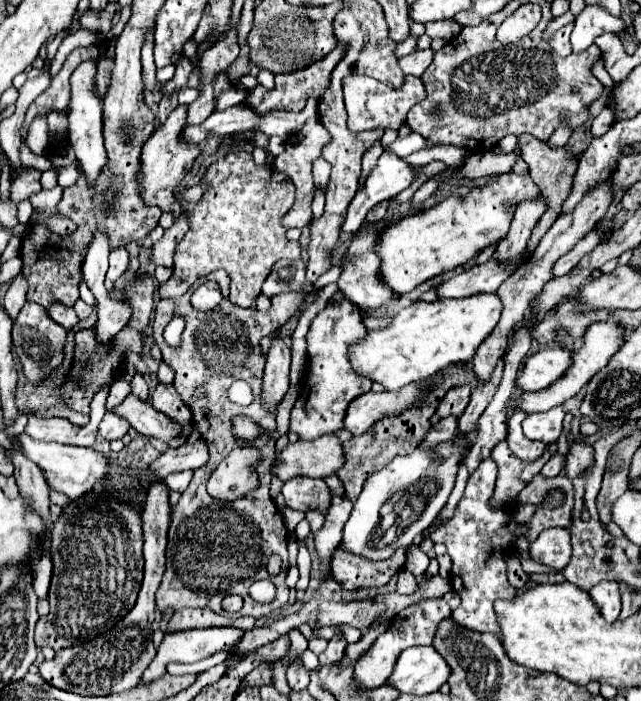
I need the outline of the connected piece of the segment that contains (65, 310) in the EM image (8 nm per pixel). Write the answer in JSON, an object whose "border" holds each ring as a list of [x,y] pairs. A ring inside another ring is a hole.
{"border":[[[61,303],[51,305],[51,309],[49,309],[49,317],[51,317],[55,323],[59,323],[61,327],[65,327],[67,331],[73,329],[73,327],[79,323],[79,317],[75,315],[75,311],[73,311],[71,307],[61,305]]]}

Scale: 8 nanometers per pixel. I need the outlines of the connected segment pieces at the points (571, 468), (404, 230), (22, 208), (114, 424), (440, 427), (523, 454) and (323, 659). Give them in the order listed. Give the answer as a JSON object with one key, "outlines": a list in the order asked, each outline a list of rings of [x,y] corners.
{"outlines":[[[[583,439],[571,443],[567,463],[565,463],[565,473],[569,479],[581,475],[593,461],[593,447],[587,445]]],[[[509,171],[485,187],[471,189],[465,197],[451,195],[419,215],[393,223],[383,231],[377,243],[377,253],[383,259],[383,281],[399,295],[405,295],[417,285],[465,265],[485,247],[503,241],[509,233],[515,207],[527,199],[535,201],[539,195],[539,187],[533,183],[529,173],[517,175]]],[[[23,199],[23,201],[17,205],[17,219],[19,219],[19,223],[21,223],[21,225],[25,225],[25,223],[29,221],[32,212],[33,207],[30,201]]],[[[109,411],[105,413],[105,417],[103,417],[101,425],[99,425],[99,433],[101,433],[107,441],[121,439],[129,429],[131,429],[131,425],[129,425],[125,419],[121,419],[121,417],[117,417],[117,415],[109,413]]],[[[455,417],[441,419],[441,421],[427,433],[427,439],[421,443],[421,447],[435,447],[437,443],[451,439],[451,437],[455,435],[455,431],[457,431],[457,419],[455,419]]],[[[515,411],[509,417],[509,433],[507,433],[507,443],[513,445],[513,455],[523,459],[523,461],[535,461],[541,457],[541,453],[545,451],[545,443],[539,441],[529,441],[523,431],[521,431],[521,423],[527,417],[527,413]]],[[[341,633],[333,635],[333,639],[331,639],[329,645],[327,645],[327,651],[323,651],[323,653],[319,655],[319,665],[329,665],[329,663],[341,661],[343,655],[345,655],[345,647],[347,647],[347,643],[345,643],[343,635],[341,635]]]]}

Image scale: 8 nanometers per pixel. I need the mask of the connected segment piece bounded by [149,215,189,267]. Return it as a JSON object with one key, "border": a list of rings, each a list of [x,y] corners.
{"border":[[[181,215],[179,221],[173,223],[173,227],[165,229],[165,235],[151,247],[151,257],[149,261],[155,265],[163,265],[163,267],[171,267],[173,265],[173,253],[177,243],[181,241],[181,237],[189,231],[189,223],[187,217]]]}

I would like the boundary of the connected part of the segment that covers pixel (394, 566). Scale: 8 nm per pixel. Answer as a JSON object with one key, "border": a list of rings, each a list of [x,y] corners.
{"border":[[[337,547],[333,551],[331,575],[347,591],[357,591],[363,587],[383,587],[403,567],[405,551],[407,549],[397,549],[397,553],[393,553],[393,557],[385,561],[369,561],[353,553],[345,553],[345,549]]]}

